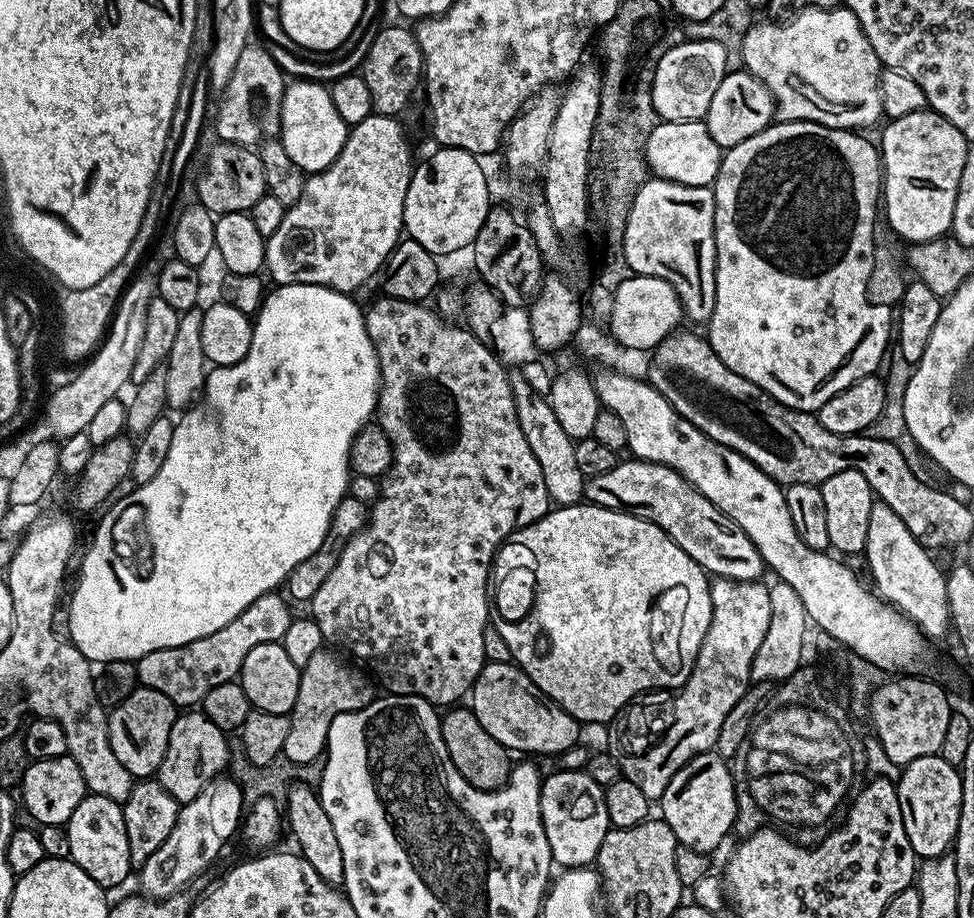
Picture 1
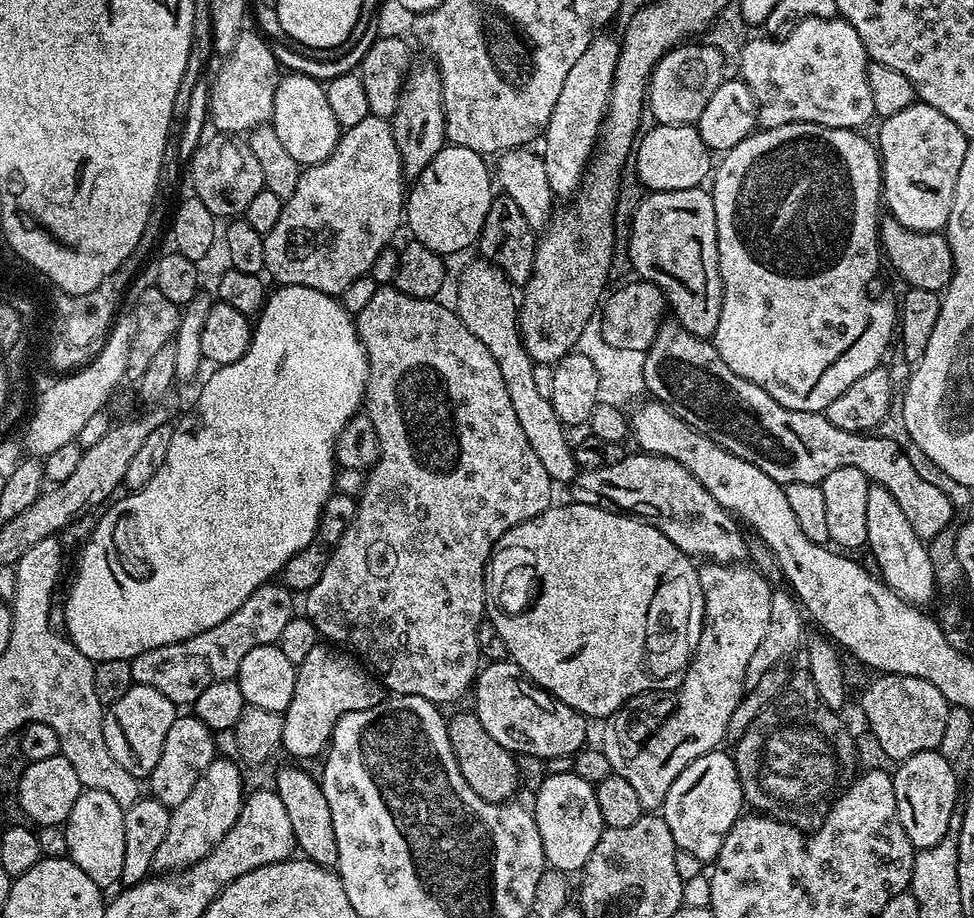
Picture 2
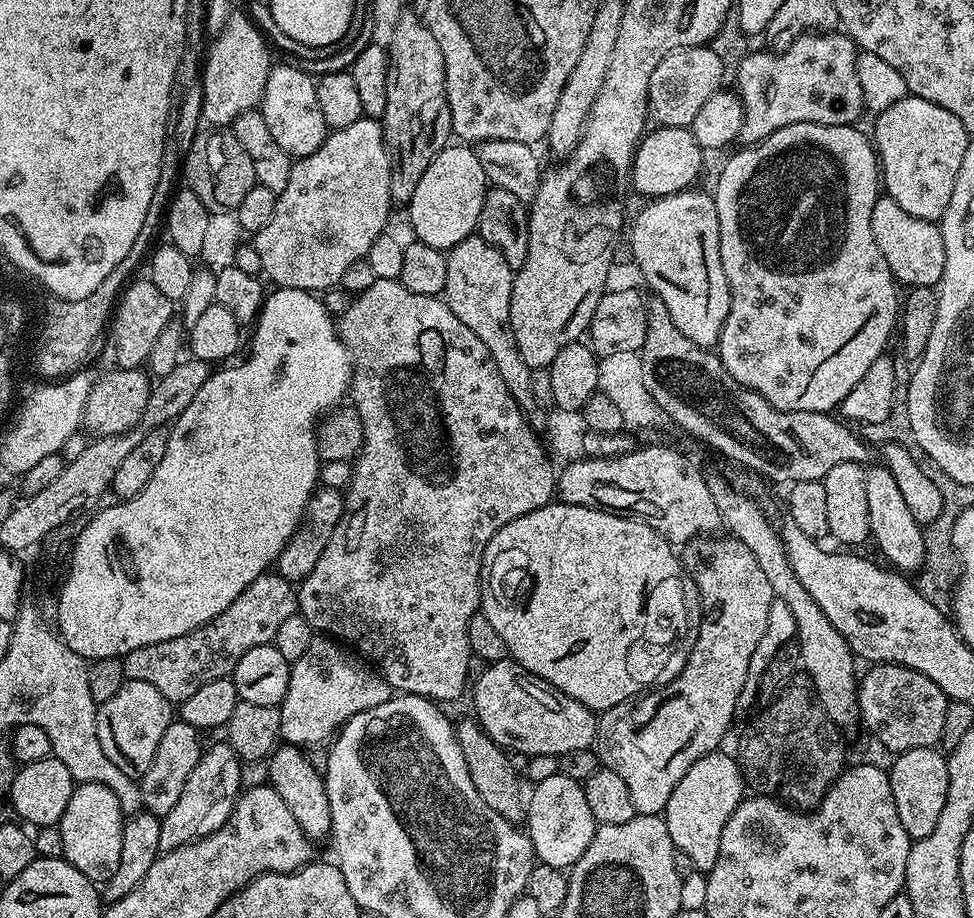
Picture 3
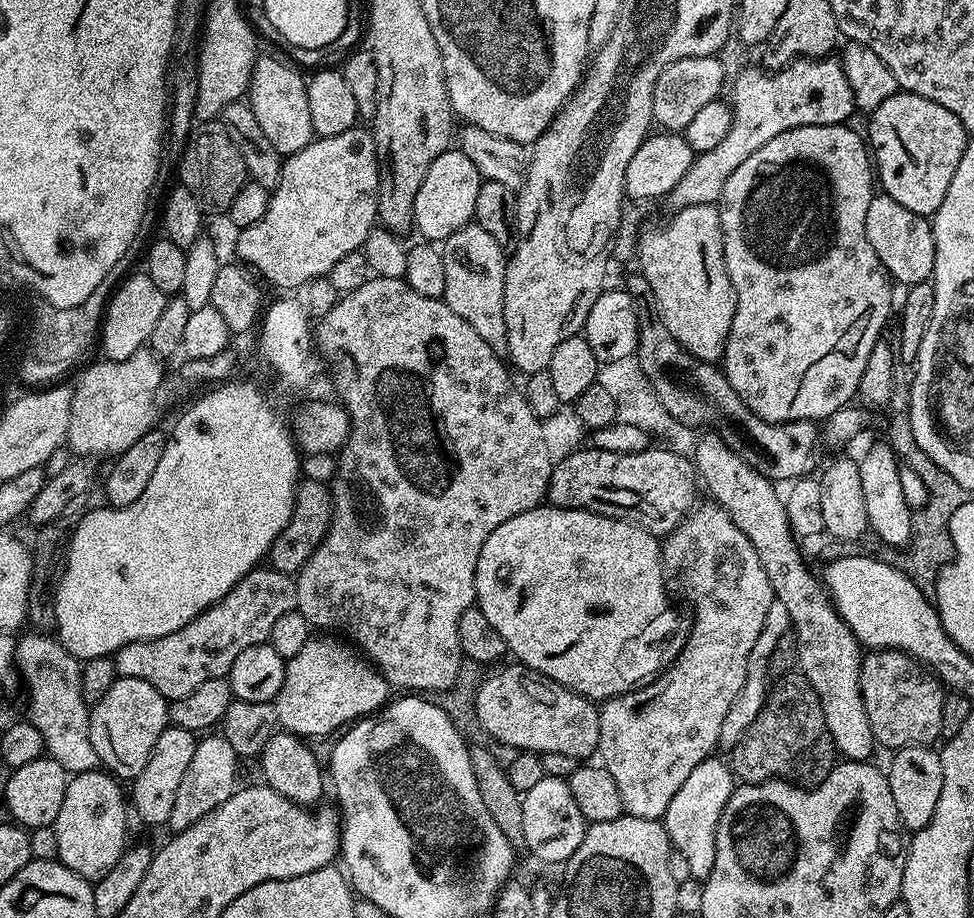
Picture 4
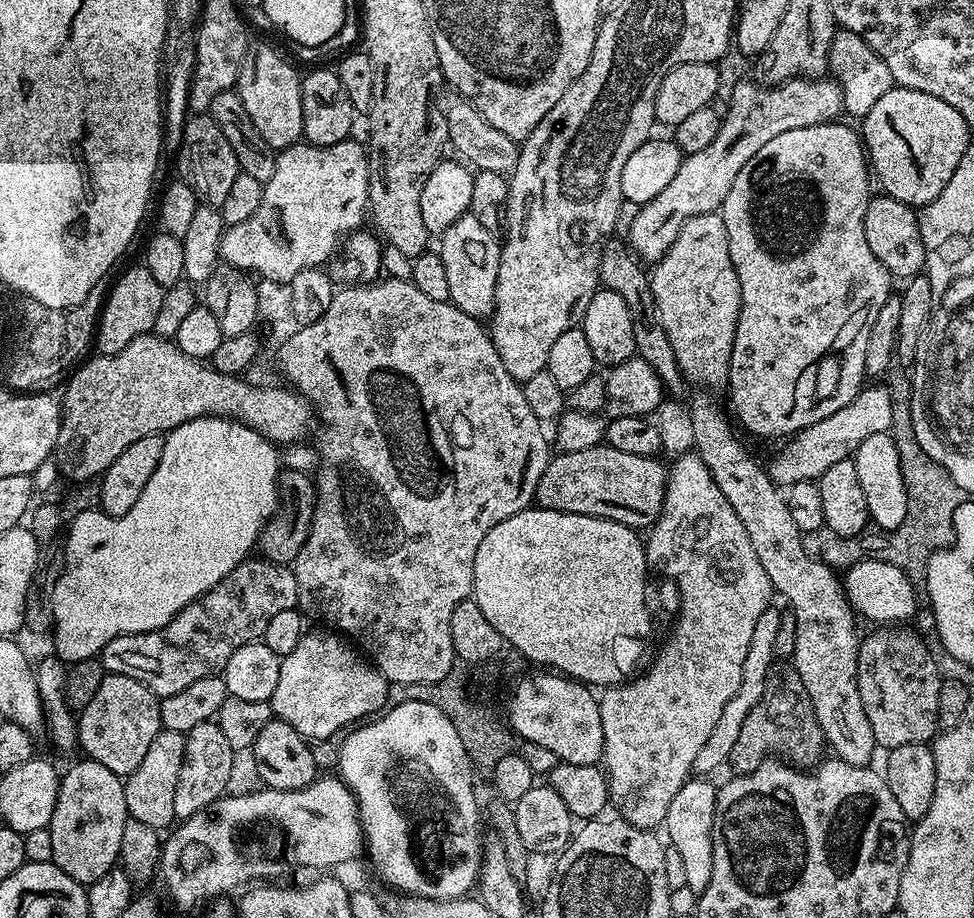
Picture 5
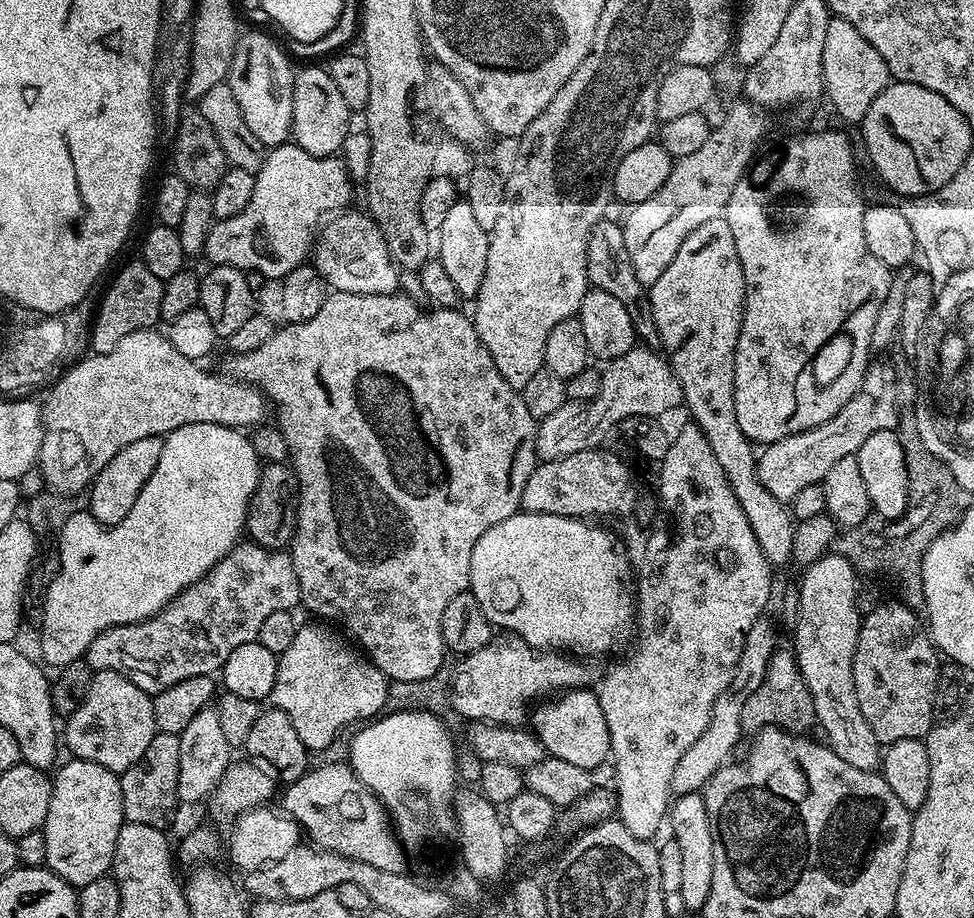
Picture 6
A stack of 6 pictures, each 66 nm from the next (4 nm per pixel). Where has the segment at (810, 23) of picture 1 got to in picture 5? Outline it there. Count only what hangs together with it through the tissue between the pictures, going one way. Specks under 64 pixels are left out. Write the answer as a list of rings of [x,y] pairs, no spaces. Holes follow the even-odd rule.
[[[745,78],[734,86],[734,92],[727,100],[725,108],[728,109],[723,109],[720,129],[714,142],[710,142],[710,146],[705,146],[703,150],[698,150],[698,154],[684,156],[678,166],[678,174],[674,174],[673,180],[662,189],[662,194],[639,205],[637,217],[630,226],[626,240],[631,251],[641,261],[655,262],[662,259],[674,244],[674,238],[678,236],[682,226],[690,222],[690,218],[707,212],[719,212],[724,207],[726,194],[730,194],[730,186],[734,186],[734,178],[738,178],[742,166],[746,166],[746,162],[750,162],[750,158],[754,158],[754,154],[758,154],[758,150],[762,150],[766,142],[778,138],[778,134],[786,134],[786,130],[802,130],[802,126],[818,126],[835,121],[839,117],[836,115],[844,112],[844,103],[842,90],[831,78],[797,78],[771,86]]]

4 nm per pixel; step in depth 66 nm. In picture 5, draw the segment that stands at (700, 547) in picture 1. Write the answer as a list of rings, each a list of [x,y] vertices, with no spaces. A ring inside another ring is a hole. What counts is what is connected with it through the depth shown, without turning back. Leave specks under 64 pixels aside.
[[[607,442],[590,446],[586,450],[574,450],[553,455],[549,459],[542,478],[538,478],[535,503],[546,510],[558,510],[566,514],[586,514],[622,522],[627,528],[637,530],[651,529],[664,509],[664,491],[668,485],[668,468],[660,465],[655,456],[626,454],[623,450],[614,450]]]

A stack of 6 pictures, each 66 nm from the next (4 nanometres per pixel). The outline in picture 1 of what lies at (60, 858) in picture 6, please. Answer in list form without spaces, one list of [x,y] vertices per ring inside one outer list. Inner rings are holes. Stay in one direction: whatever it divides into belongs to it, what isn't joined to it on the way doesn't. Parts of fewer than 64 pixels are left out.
[[[91,794],[85,795],[82,802],[78,802],[78,810],[70,814],[67,825],[70,838],[70,859],[94,882],[98,882],[105,890],[113,890],[128,875],[133,875],[134,865],[130,858],[130,838],[126,838],[126,822],[121,804],[110,798],[102,798]]]

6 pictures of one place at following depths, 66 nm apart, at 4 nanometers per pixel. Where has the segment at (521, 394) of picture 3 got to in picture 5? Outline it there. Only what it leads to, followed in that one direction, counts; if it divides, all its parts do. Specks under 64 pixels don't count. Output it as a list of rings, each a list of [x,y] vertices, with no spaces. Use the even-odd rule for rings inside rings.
[[[470,214],[458,218],[439,237],[438,251],[442,266],[446,266],[446,283],[450,285],[450,302],[467,316],[477,318],[491,317],[496,303],[494,290],[498,280],[498,262],[500,261],[501,241],[497,233],[486,230],[478,218]]]

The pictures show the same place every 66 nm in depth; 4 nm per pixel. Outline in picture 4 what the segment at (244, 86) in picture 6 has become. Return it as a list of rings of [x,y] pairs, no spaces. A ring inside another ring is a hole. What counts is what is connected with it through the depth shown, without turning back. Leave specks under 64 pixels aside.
[[[257,55],[256,69],[252,71],[252,83],[246,93],[246,103],[254,110],[254,119],[262,134],[278,150],[281,158],[293,156],[298,150],[312,143],[314,133],[310,122],[310,102],[306,98],[308,85],[288,64],[272,56]]]

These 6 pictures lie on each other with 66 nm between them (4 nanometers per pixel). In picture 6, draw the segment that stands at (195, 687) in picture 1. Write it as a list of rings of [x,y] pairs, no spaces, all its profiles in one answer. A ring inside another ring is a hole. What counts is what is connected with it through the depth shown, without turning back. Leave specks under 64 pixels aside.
[[[241,542],[230,550],[230,554],[223,556],[223,558],[209,570],[206,576],[202,577],[198,582],[194,582],[186,590],[179,592],[156,616],[152,616],[149,620],[139,620],[133,624],[119,624],[113,628],[107,628],[102,634],[98,634],[98,638],[94,638],[94,642],[90,642],[86,653],[86,663],[98,672],[102,670],[114,670],[118,674],[130,678],[130,682],[134,682],[134,686],[138,686],[144,692],[155,694],[166,690],[170,686],[174,686],[178,682],[186,682],[186,678],[212,676],[213,674],[219,673],[221,669],[223,669],[226,658],[230,658],[230,654],[234,654],[234,650],[238,650],[238,646],[256,643],[258,630],[262,626],[262,621],[265,620],[269,614],[275,614],[277,610],[292,612],[299,604],[300,587],[298,586],[298,574],[294,574],[294,562],[292,561],[291,555],[284,550],[263,548],[251,542]]]

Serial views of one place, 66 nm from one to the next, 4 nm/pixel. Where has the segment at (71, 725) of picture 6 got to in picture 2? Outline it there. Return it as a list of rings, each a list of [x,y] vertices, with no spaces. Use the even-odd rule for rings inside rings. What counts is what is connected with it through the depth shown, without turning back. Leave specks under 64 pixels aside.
[[[133,684],[118,702],[107,705],[104,713],[104,733],[106,746],[110,746],[110,754],[130,774],[138,778],[152,775],[154,766],[158,766],[158,758],[162,758],[162,746],[166,746],[166,734],[170,734],[170,726],[174,726],[178,715],[177,705],[166,698],[166,694],[158,694],[154,686]]]

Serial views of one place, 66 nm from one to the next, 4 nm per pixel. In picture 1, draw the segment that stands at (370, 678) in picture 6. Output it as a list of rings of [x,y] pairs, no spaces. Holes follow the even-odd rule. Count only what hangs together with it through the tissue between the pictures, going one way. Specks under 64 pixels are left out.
[[[321,650],[318,654],[314,654],[314,658],[310,658],[310,662],[306,662],[306,666],[300,670],[298,698],[290,713],[292,721],[290,735],[286,738],[286,746],[282,753],[297,766],[312,764],[316,759],[317,763],[325,755],[330,734],[330,722],[334,722],[334,718],[338,718],[338,714],[362,710],[374,699],[373,681],[355,663],[347,664],[343,660],[343,658],[345,659],[343,655],[337,654],[335,651],[332,651],[333,653],[328,651],[332,650]]]

